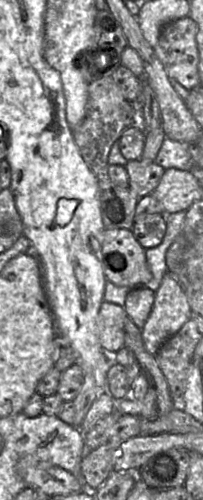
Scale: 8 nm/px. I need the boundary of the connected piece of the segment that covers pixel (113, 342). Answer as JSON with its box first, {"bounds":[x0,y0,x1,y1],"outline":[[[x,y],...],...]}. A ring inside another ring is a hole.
{"bounds":[98,301,128,352],"outline":[[[103,301],[98,315],[98,329],[104,349],[117,352],[125,347],[125,322],[128,318],[125,307]]]}

